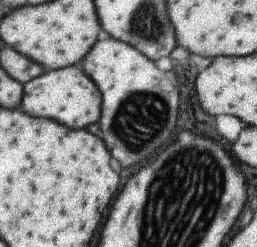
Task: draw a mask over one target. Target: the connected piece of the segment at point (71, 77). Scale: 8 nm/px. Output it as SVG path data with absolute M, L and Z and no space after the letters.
M72 64L60 69L44 70L41 76L27 81L22 88L19 106L22 113L27 116L48 118L66 128L84 128L98 120L98 110L102 100L100 95L94 82L80 66Z

